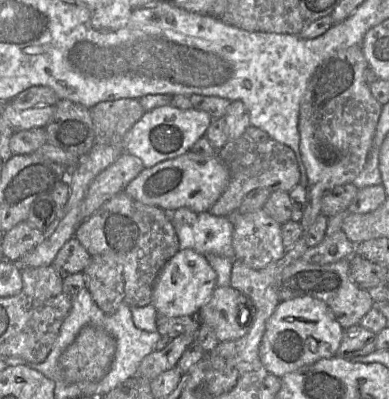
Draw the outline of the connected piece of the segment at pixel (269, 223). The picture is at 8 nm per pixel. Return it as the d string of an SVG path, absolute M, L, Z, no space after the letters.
M264 209L238 215L233 224L234 259L250 268L261 269L285 254L281 225Z

